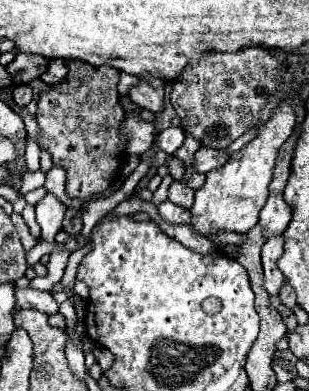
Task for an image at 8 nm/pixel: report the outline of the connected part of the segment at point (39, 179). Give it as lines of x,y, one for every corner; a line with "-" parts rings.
43,170
27,172
27,174
23,176
23,182
21,182
21,190
19,190
19,192
21,192
21,194
27,194
27,192
43,186
43,182
45,182
45,172
43,172

